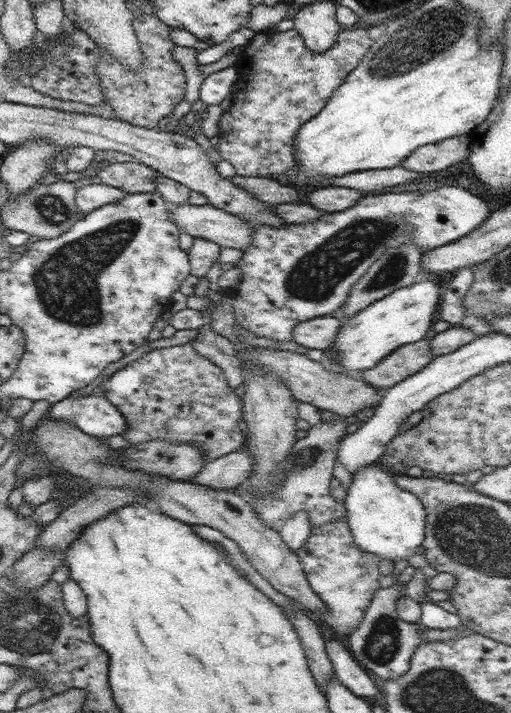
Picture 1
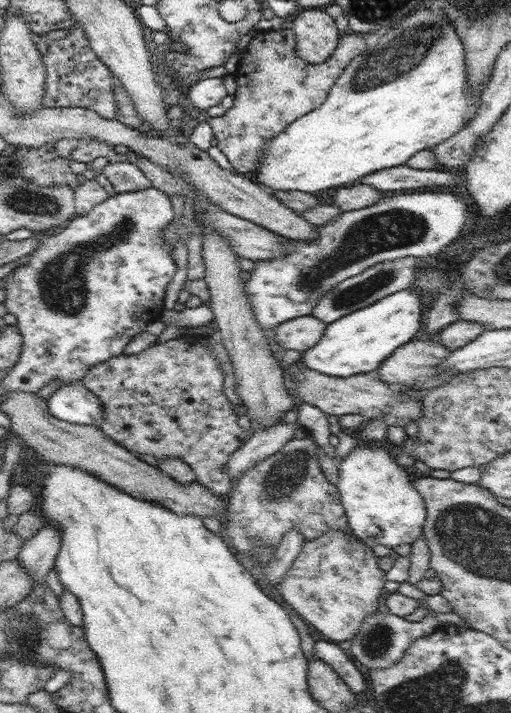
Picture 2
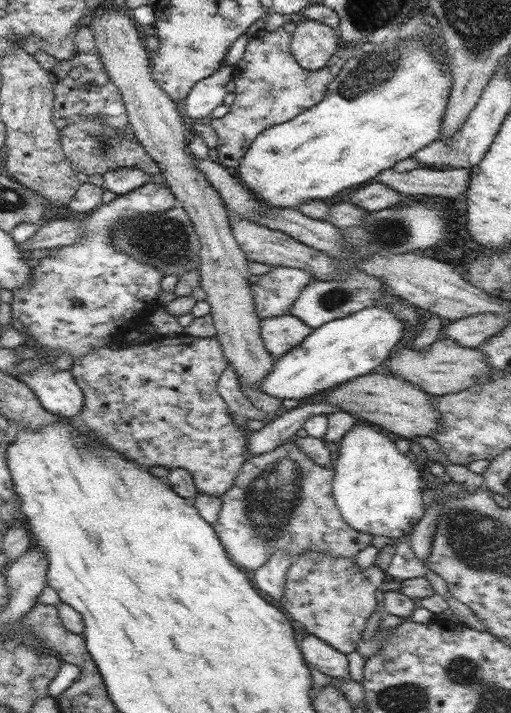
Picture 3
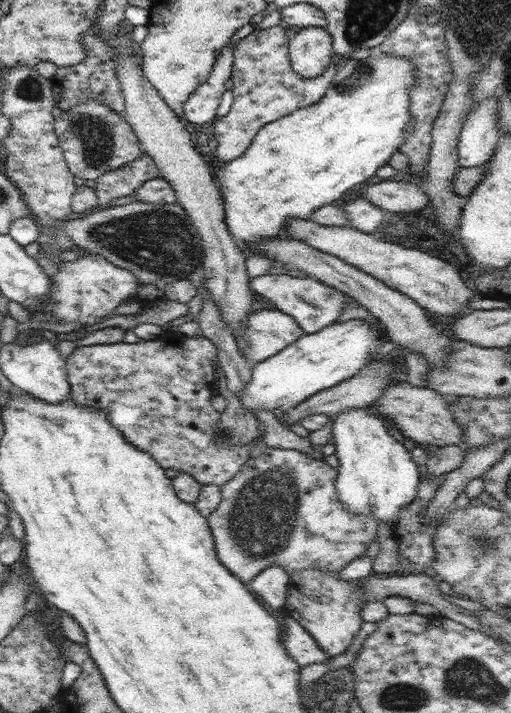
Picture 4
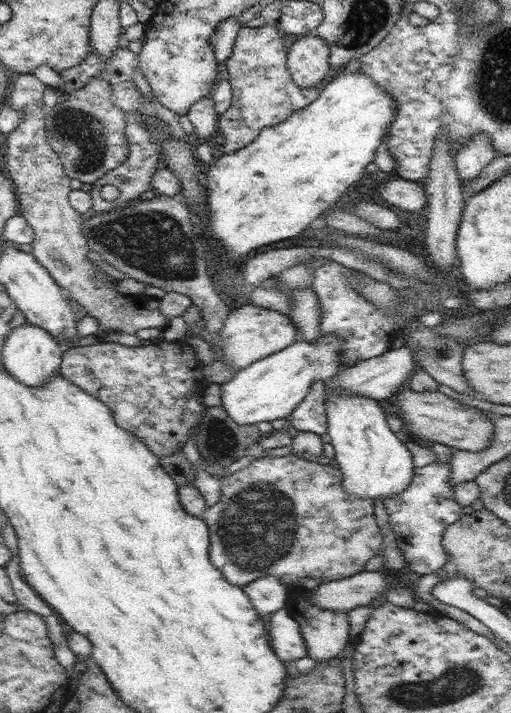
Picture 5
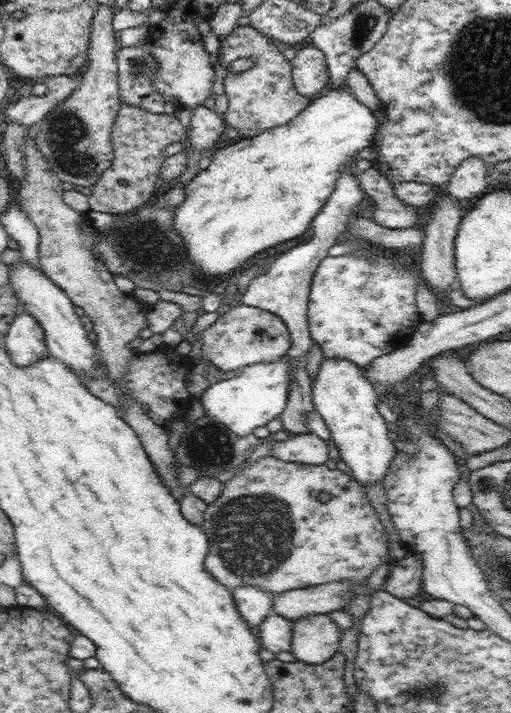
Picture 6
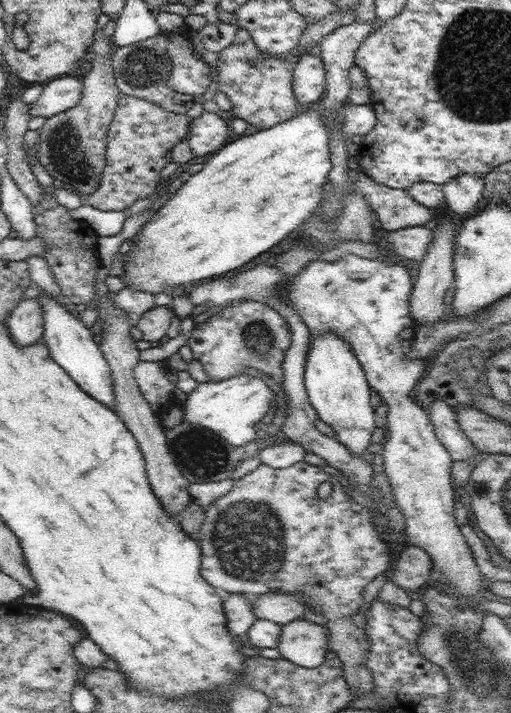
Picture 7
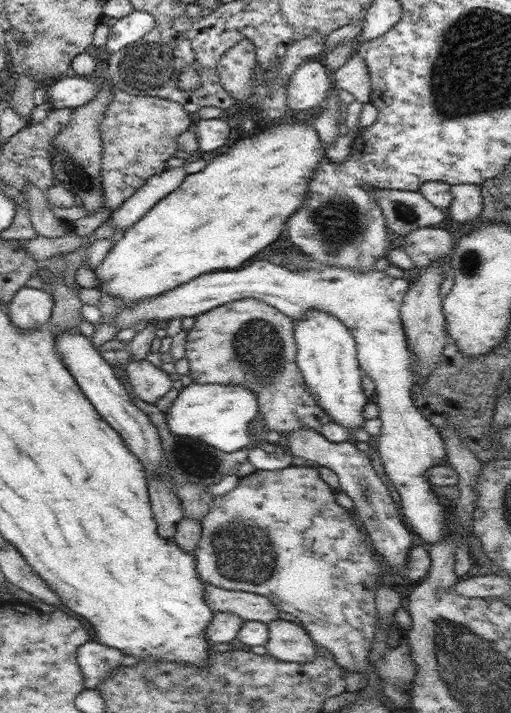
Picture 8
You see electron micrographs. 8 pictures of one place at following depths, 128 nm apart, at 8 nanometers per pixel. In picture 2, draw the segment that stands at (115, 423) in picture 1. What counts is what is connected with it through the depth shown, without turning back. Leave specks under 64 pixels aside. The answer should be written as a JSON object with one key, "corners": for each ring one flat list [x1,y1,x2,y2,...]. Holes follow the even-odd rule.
{"corners":[[80,380,60,387,48,398,50,412,69,423,100,426,104,419,104,408,98,396,84,386]]}

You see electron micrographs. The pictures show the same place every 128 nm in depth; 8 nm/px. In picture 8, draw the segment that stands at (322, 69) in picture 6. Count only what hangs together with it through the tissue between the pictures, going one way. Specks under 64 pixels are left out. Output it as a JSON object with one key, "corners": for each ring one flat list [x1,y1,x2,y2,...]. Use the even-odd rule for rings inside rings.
{"corners":[[321,58,304,61,289,78,286,105,292,111,311,111,318,108,333,89,332,74]]}

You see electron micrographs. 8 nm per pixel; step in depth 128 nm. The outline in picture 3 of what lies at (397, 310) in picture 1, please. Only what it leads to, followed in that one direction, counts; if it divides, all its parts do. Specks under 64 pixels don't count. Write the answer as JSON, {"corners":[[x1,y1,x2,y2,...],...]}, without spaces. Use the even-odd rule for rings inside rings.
{"corners":[[373,305,350,316,331,320,313,329,298,347,274,361,272,371,262,379,262,392,282,400,292,398,300,401,358,379,379,365,385,365,404,333,402,320,386,306]]}

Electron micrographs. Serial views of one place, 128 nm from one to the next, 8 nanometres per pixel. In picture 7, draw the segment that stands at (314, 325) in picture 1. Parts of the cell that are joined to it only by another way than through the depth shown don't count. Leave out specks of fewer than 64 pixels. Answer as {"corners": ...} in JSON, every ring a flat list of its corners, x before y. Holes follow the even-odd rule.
{"corners":[[253,300,235,303,195,323,191,331,186,345,191,348,193,358,202,364,210,379,228,380,246,375,248,370,256,370,274,382,277,380,282,386,285,379,284,360,292,344,292,331,290,323,270,305]]}

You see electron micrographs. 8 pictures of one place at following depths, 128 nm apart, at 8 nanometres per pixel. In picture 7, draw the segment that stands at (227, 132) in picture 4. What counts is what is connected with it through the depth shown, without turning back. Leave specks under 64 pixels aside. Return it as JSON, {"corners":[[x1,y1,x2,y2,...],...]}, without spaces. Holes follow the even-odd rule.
{"corners":[[240,28,228,48,217,54,218,90,231,101,234,117,253,125,255,130,266,130,294,117,297,104,293,94,294,64,286,56,268,56,257,48,250,32]]}

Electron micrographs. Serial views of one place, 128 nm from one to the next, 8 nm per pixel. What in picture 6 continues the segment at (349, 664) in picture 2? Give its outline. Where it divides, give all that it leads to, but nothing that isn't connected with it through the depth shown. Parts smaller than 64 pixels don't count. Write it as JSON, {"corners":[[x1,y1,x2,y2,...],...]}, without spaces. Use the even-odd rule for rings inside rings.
{"corners":[[272,612,259,624,260,633,257,635,262,648,277,652,291,652,293,621,286,620]]}

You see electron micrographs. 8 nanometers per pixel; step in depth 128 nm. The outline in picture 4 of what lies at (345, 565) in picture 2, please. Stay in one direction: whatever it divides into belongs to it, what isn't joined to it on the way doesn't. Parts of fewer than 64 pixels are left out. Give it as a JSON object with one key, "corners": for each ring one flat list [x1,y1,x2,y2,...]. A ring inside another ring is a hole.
{"corners":[[321,569,294,570,289,576,287,600,283,609,288,617,298,621,314,638,316,645,320,649,332,657,342,654,352,644,354,636,360,631,360,625,363,623,360,610,366,605,361,590,361,584,365,582,365,578,344,582,337,578,337,573,336,570,335,572,325,572,325,570]]}

